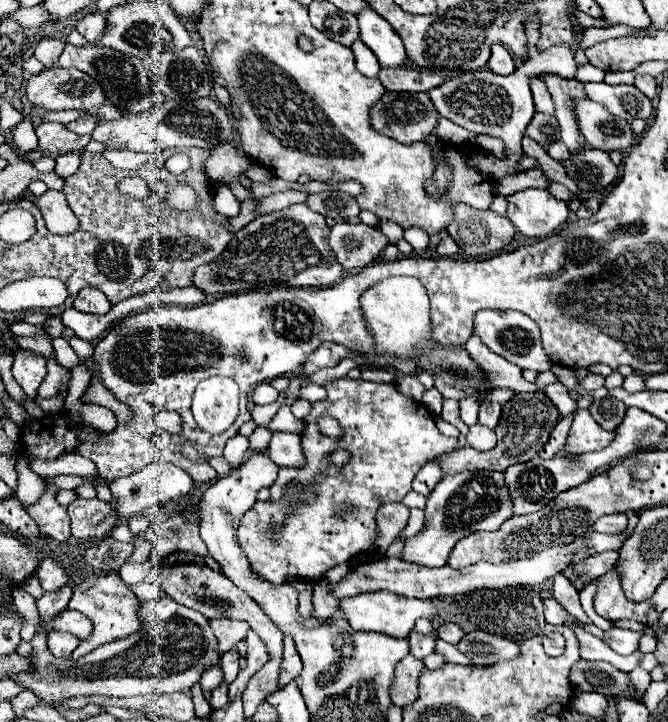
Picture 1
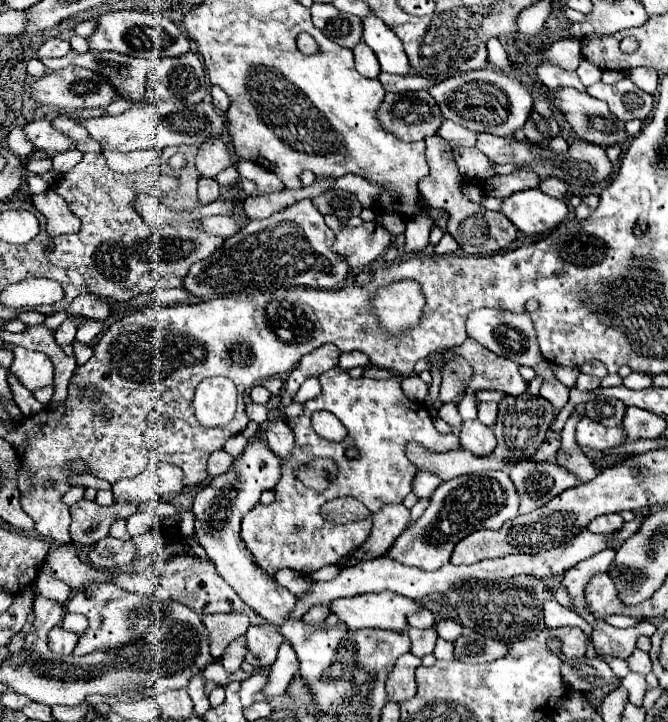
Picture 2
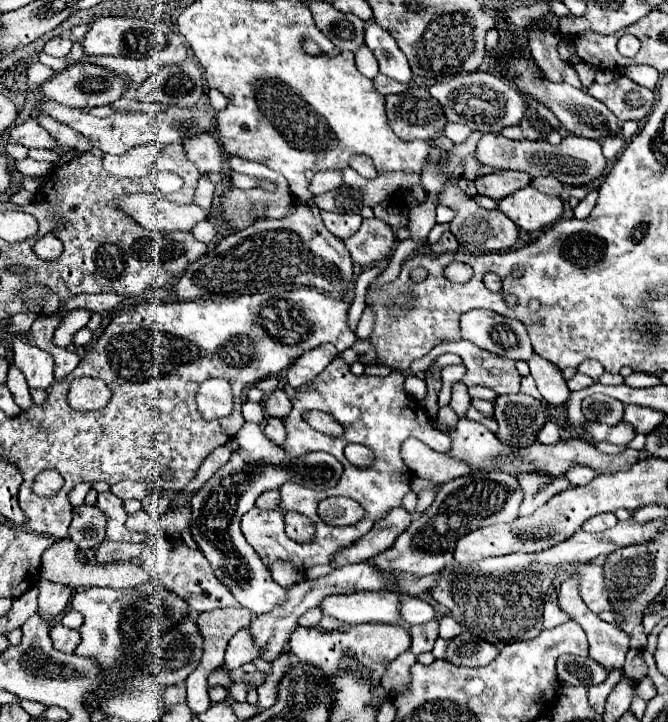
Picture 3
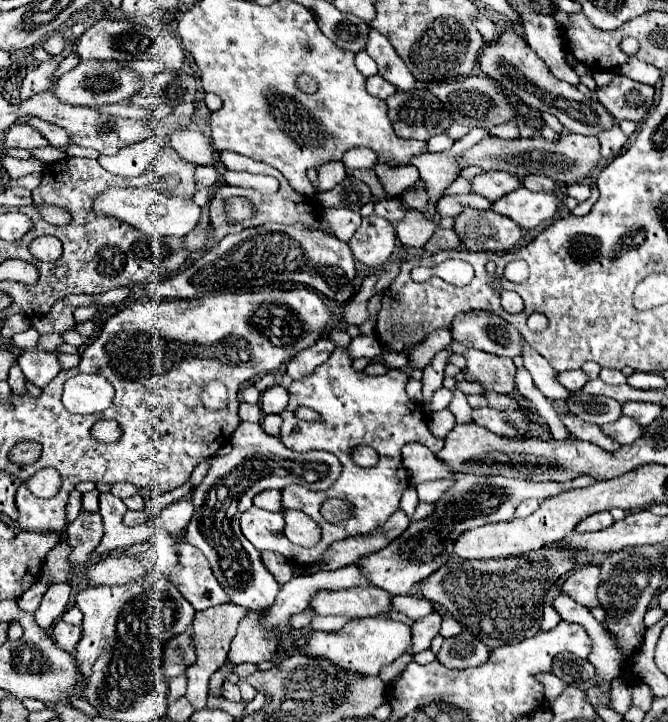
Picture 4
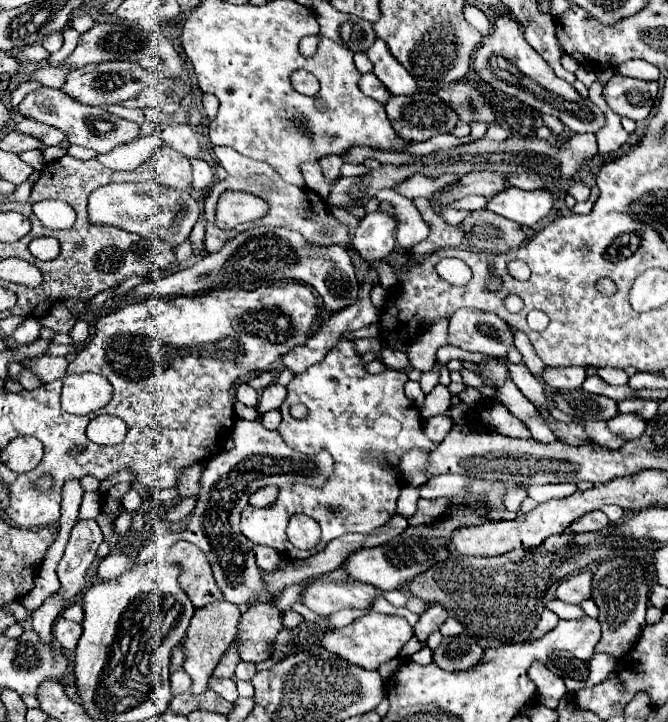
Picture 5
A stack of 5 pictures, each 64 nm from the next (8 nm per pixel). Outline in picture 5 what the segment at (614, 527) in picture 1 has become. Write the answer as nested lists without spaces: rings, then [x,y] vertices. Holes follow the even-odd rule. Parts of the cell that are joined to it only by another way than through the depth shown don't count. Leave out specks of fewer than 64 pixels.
[[[592,510],[592,512],[580,516],[578,520],[574,520],[570,524],[570,530],[572,532],[594,532],[594,530],[602,530],[608,526],[610,526],[610,520],[606,518],[606,514],[600,510]]]

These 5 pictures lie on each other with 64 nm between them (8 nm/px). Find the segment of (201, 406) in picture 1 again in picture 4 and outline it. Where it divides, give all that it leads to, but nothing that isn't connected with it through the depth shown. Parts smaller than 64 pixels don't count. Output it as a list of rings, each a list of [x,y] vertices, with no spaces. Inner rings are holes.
[[[220,382],[208,384],[204,388],[204,392],[202,392],[202,400],[204,400],[206,408],[212,408],[212,410],[224,408],[224,404],[226,404],[226,388],[224,388],[224,384],[220,384]]]

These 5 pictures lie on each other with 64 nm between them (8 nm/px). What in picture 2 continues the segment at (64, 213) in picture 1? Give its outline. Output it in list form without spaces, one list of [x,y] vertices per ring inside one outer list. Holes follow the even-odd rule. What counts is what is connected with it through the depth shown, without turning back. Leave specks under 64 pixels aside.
[[[46,190],[44,194],[32,196],[32,204],[38,212],[46,216],[46,228],[52,238],[80,230],[80,220],[70,212],[64,198],[58,196],[54,190]]]

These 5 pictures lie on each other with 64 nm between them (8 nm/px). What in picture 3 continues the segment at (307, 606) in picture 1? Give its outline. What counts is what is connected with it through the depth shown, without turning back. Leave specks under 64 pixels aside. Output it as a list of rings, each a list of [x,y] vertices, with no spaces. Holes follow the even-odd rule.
[[[276,560],[270,564],[270,572],[274,576],[274,581],[285,589],[290,588],[292,584],[296,584],[304,578],[304,572],[294,568],[292,564],[288,562],[282,562],[282,560]]]

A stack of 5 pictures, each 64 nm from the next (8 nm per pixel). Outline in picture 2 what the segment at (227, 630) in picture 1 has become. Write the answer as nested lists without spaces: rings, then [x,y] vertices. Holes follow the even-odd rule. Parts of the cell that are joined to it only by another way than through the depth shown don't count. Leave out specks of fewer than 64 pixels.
[[[208,614],[202,616],[202,622],[208,630],[208,638],[210,638],[210,656],[212,660],[220,660],[226,646],[238,638],[240,634],[244,634],[250,626],[250,620],[246,614]]]

